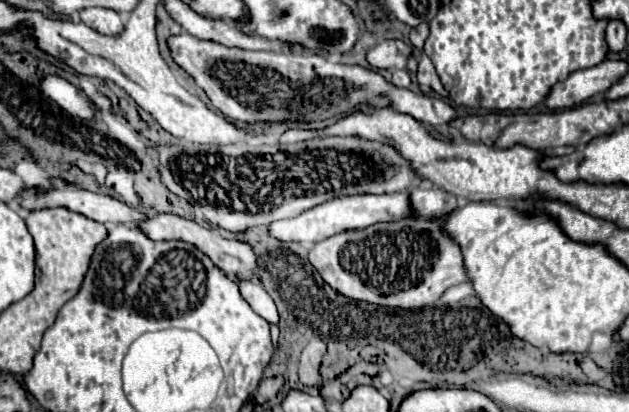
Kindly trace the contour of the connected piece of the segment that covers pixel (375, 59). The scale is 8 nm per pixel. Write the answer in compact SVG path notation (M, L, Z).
M398 39L380 41L368 51L368 61L376 69L406 69L408 57L414 55L414 49Z

